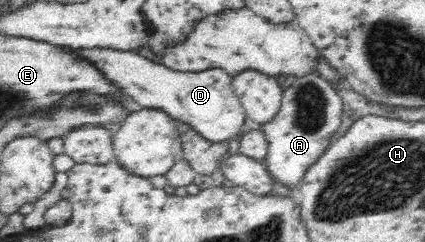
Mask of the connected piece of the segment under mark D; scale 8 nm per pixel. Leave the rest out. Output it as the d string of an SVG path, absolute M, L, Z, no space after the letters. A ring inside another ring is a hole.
M65 47L77 61L91 65L101 71L100 75L139 105L163 108L173 118L191 124L203 136L219 141L237 135L247 115L232 84L232 75L224 69L211 68L203 71L179 71L145 57L137 48L87 47L71 49Z

